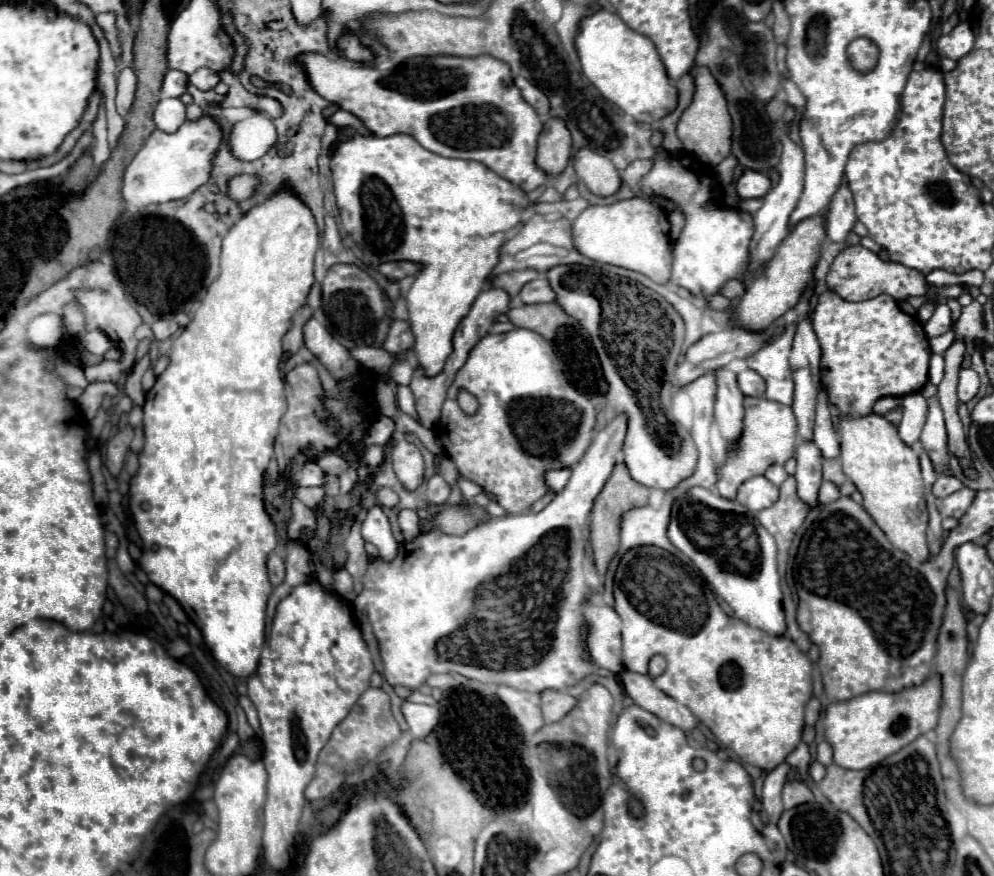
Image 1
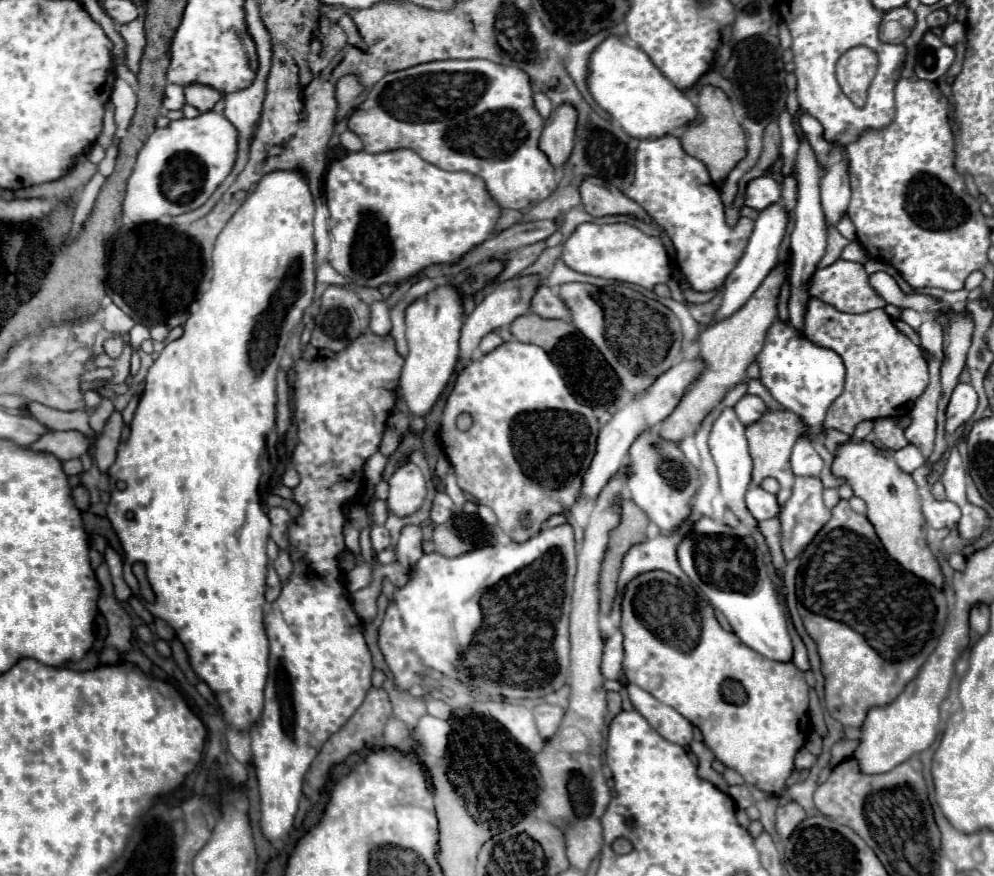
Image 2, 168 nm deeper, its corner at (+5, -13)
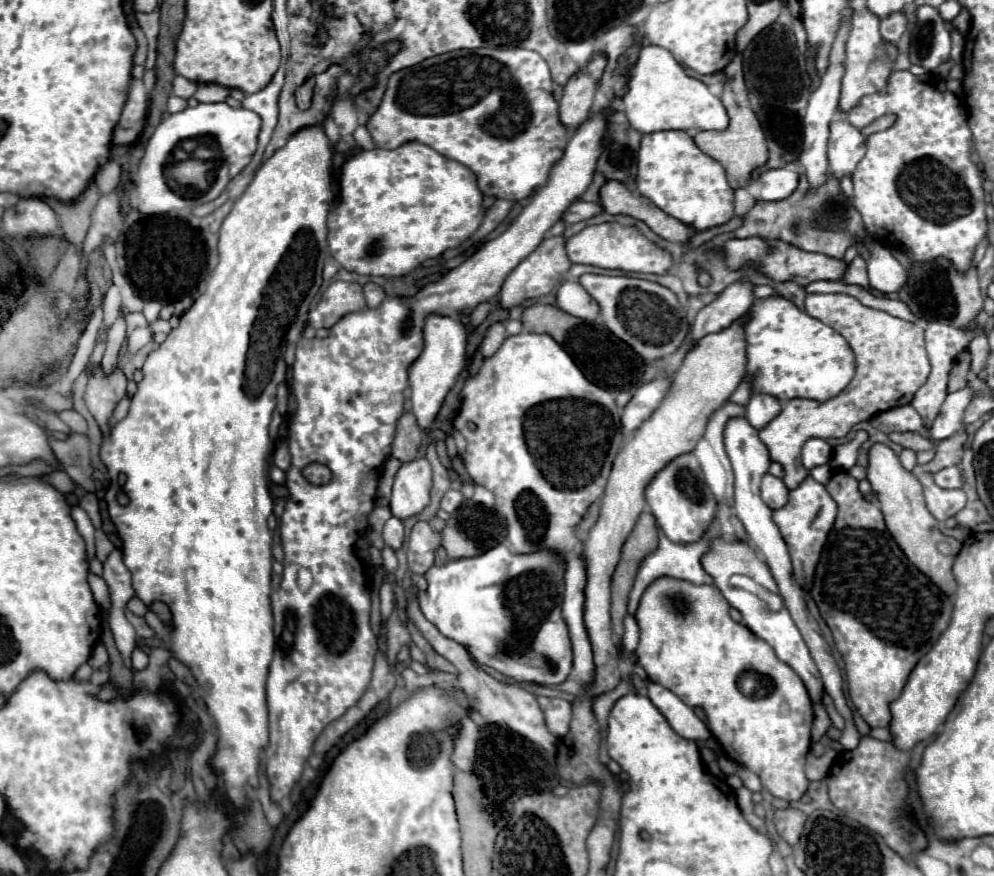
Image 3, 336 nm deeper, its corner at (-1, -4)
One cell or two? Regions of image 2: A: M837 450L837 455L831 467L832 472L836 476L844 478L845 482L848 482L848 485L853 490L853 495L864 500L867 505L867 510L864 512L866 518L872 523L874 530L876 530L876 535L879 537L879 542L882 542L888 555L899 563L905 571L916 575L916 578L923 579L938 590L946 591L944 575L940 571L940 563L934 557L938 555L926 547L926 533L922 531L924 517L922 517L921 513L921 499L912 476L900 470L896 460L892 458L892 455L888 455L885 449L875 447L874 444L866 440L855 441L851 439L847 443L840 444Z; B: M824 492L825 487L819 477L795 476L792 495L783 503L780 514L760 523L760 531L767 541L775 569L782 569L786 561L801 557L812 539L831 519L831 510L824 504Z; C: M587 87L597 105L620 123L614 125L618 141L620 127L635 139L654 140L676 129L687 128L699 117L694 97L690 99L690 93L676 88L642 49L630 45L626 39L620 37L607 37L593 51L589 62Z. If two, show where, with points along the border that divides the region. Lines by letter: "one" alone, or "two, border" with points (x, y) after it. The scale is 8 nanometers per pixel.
A: one
B: two, border (777, 516), (780, 548), (785, 561)
C: one

